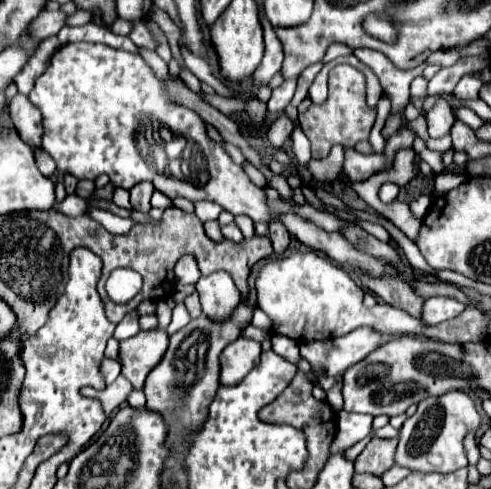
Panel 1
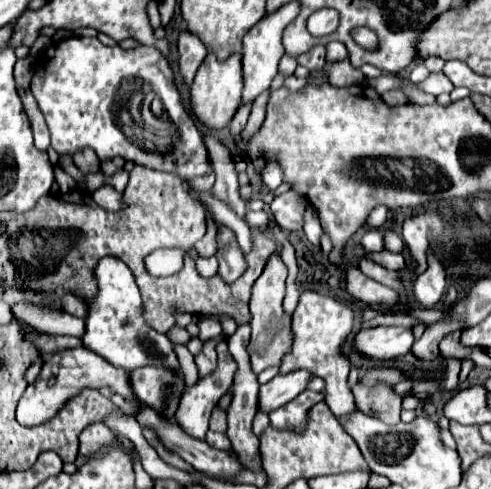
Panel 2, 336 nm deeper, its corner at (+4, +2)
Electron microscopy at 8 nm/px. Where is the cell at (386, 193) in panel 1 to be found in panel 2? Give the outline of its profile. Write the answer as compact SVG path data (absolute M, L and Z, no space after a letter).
M386 229L386 233L384 233L384 247L386 247L388 251L392 251L392 253L400 253L402 247L404 247L404 241L402 241L402 237L398 237L394 231Z

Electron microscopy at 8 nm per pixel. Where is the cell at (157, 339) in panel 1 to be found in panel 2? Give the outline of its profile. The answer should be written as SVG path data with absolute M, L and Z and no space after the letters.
M78 347L78 349L64 349L60 353L54 353L52 357L48 357L42 365L42 371L38 373L36 381L30 383L18 403L16 409L16 419L22 425L40 425L48 419L52 419L56 415L56 409L60 409L60 405L64 405L64 401L68 401L68 397L72 397L72 393L78 393L80 389L100 389L100 387L108 387L114 393L126 397L128 401L134 401L136 407L132 411L132 415L136 417L138 409L140 409L140 401L136 399L132 385L130 385L130 371L114 367L112 363L104 361L104 357L100 357L98 353L86 349L86 347Z

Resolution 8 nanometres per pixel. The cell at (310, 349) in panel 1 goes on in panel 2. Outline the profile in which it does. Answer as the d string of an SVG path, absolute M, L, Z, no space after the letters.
M296 369L286 375L276 375L266 385L260 387L260 411L270 413L272 409L278 409L280 405L286 405L292 401L300 391L308 387L312 373L306 369Z

